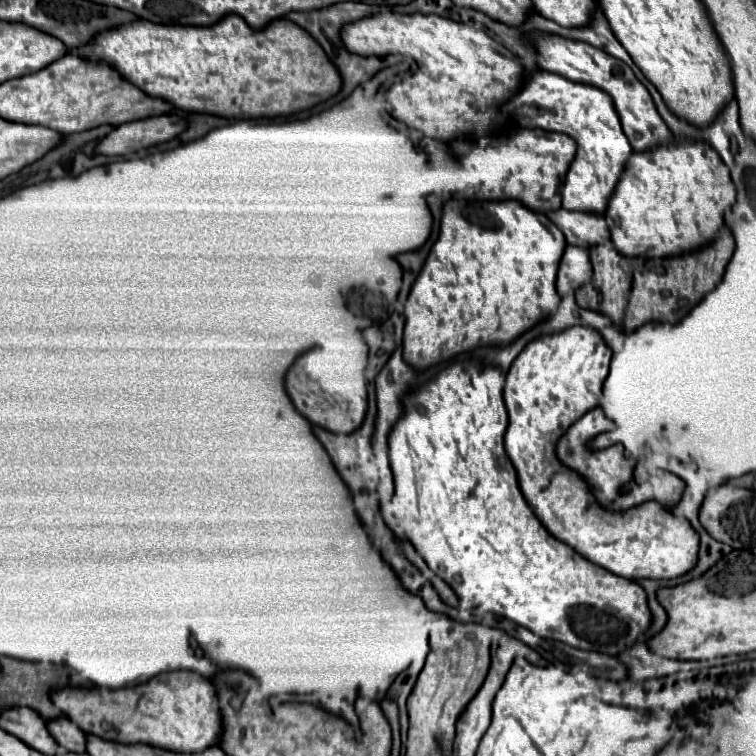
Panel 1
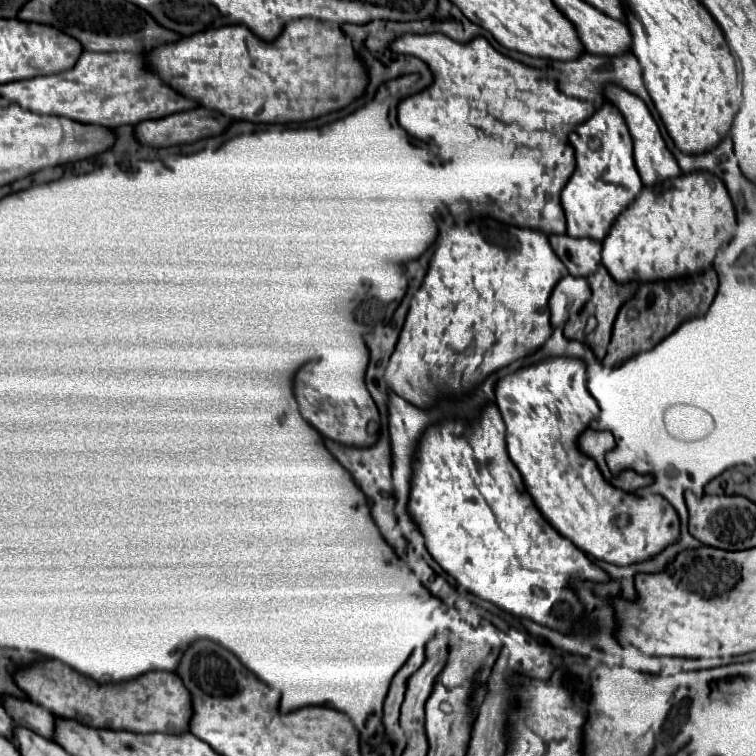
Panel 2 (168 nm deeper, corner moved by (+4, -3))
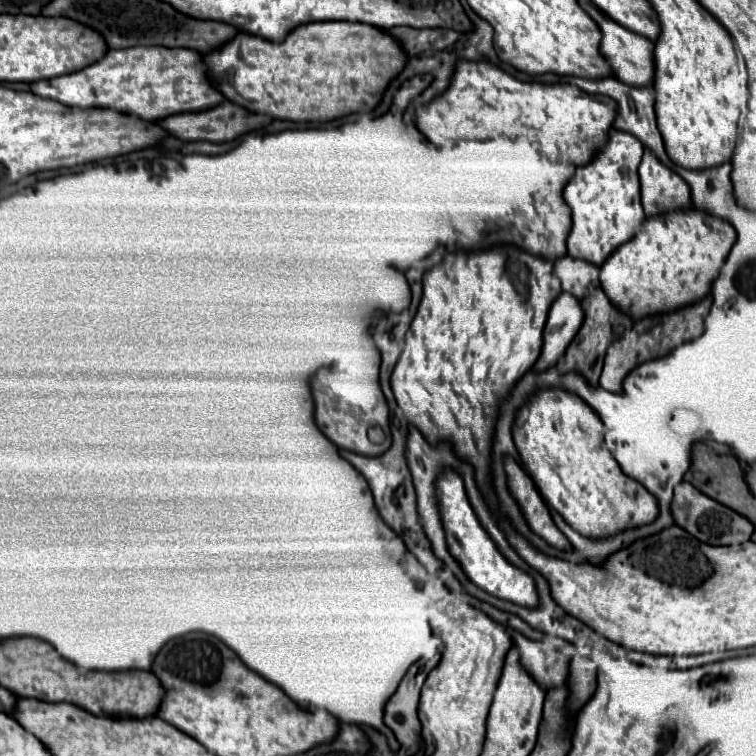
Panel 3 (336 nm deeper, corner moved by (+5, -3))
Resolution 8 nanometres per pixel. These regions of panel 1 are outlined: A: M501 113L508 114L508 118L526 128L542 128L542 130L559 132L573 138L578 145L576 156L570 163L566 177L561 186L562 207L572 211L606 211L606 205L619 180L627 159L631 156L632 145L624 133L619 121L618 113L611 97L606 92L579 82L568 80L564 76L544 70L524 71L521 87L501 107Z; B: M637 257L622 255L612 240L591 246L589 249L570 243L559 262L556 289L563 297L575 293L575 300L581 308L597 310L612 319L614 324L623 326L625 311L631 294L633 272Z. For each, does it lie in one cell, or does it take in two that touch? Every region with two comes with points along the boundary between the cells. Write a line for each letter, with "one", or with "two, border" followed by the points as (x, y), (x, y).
A: one
B: two, border (589, 249), (590, 276), (574, 291)

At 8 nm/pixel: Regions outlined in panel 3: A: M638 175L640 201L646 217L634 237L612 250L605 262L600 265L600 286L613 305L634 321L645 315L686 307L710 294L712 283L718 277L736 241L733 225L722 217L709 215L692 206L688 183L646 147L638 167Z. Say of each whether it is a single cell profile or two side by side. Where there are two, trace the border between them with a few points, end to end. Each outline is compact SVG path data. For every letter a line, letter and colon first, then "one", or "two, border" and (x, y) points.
A: two, border (691, 206), (668, 210), (646, 216)

